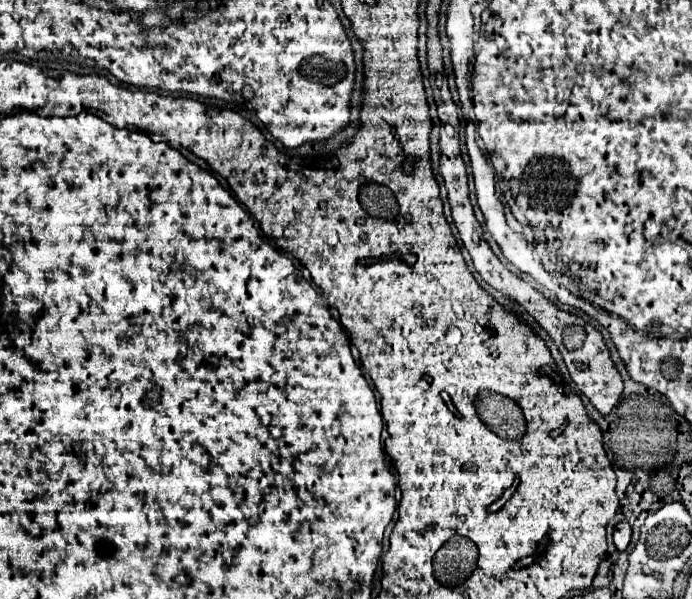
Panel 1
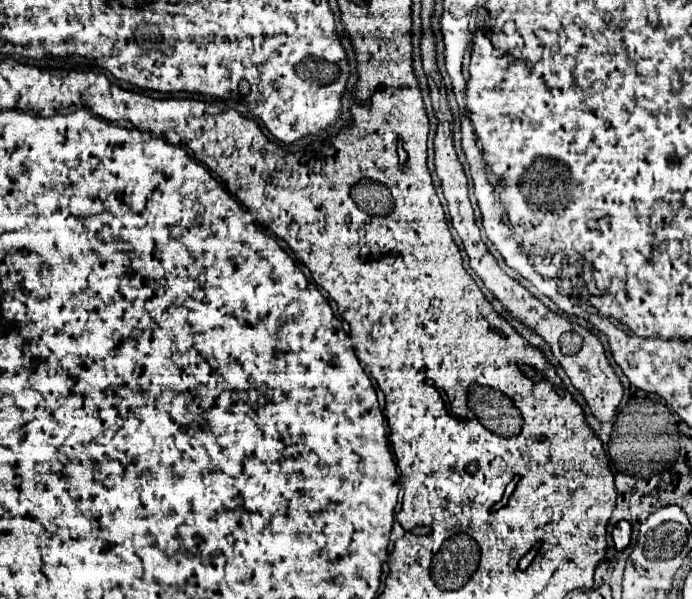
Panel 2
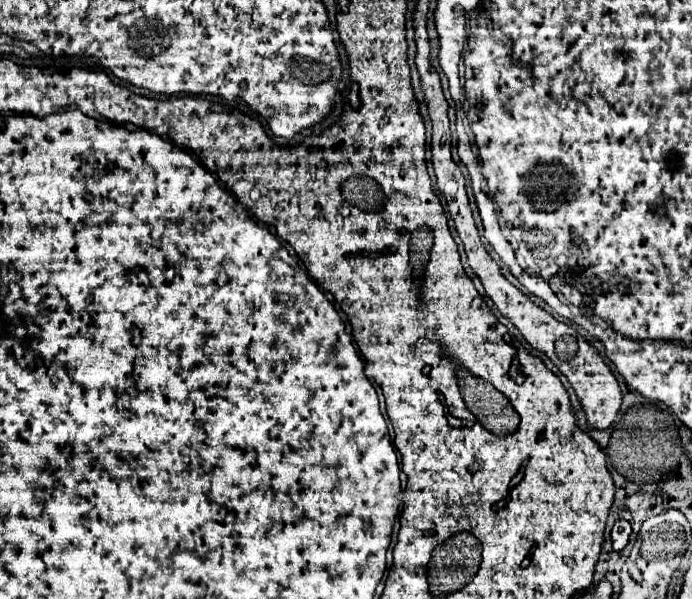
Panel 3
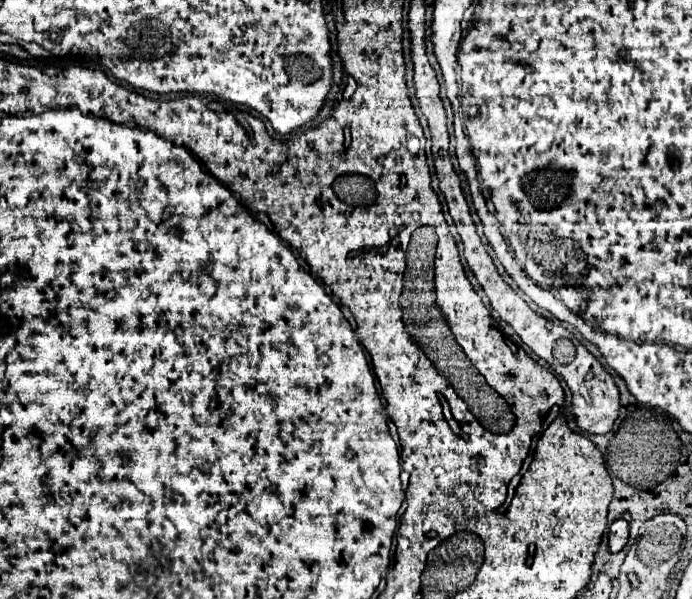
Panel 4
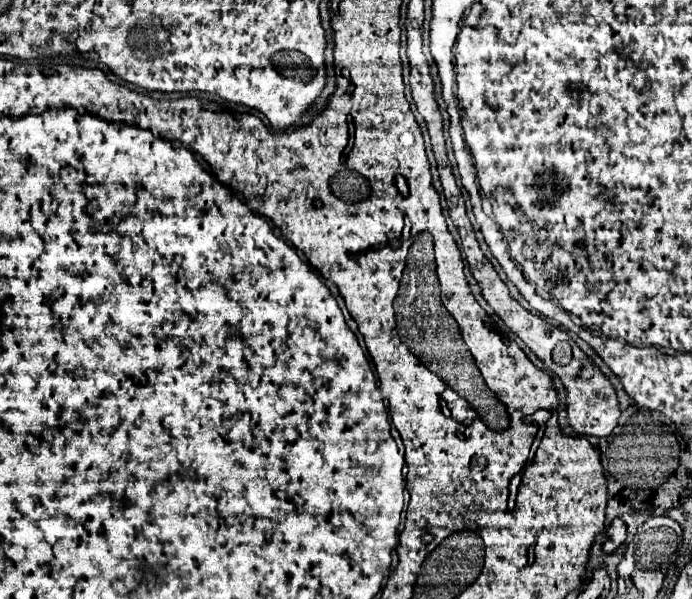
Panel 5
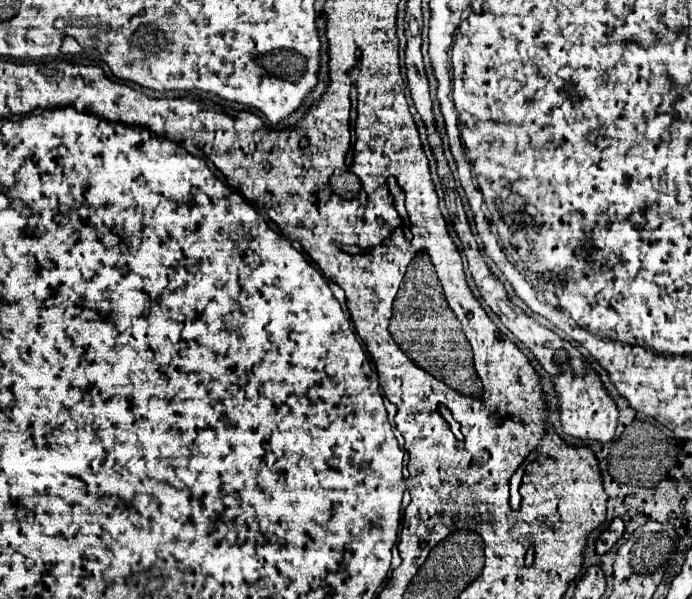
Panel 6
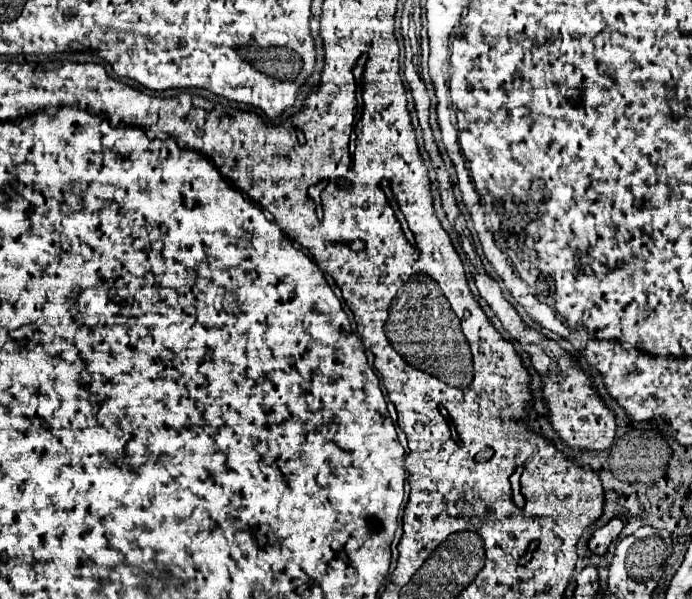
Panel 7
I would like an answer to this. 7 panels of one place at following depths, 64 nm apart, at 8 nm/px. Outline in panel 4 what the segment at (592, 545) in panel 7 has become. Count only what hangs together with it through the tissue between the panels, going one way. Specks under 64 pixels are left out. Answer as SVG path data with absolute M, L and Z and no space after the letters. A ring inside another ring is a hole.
M618 518L618 520L614 520L612 526L610 526L608 550L610 550L610 552L620 552L626 542L628 542L628 522L626 522L624 518Z

